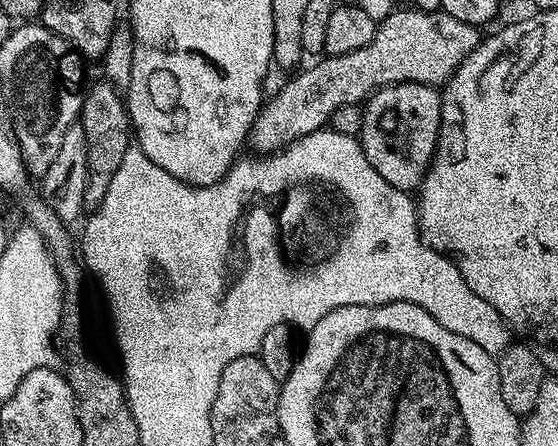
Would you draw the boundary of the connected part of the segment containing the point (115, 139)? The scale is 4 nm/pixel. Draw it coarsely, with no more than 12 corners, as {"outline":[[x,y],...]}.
{"outline":[[100,80],[84,94],[84,204],[102,204],[130,144],[125,99]]}

